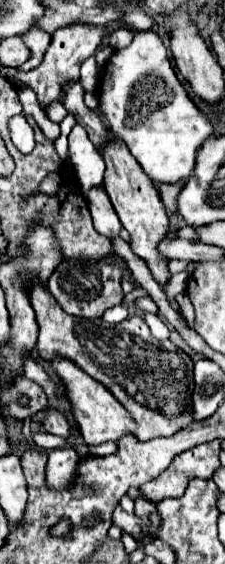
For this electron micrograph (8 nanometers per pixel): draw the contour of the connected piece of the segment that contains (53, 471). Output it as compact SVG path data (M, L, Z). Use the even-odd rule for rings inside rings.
M60 447L50 451L48 467L46 467L46 481L54 489L64 489L76 479L78 469L78 453L72 447Z

